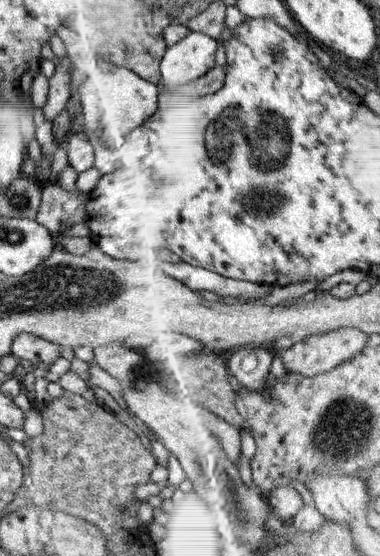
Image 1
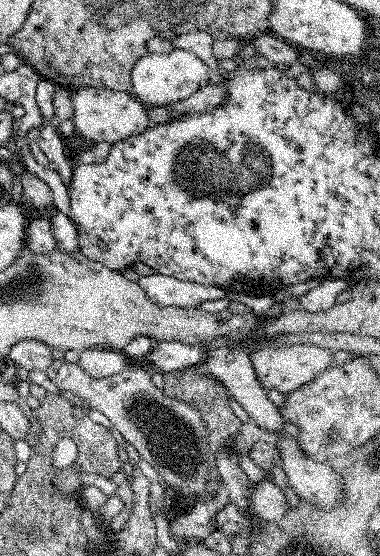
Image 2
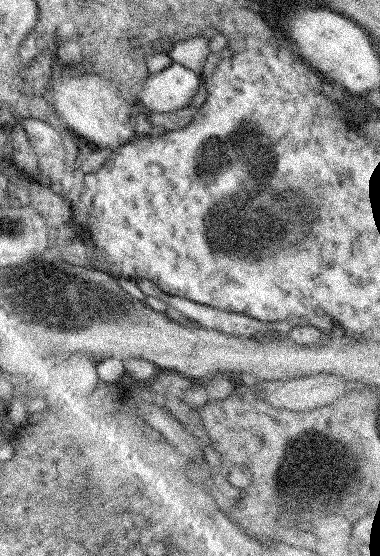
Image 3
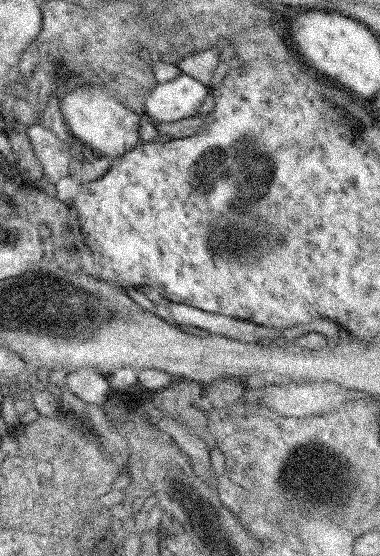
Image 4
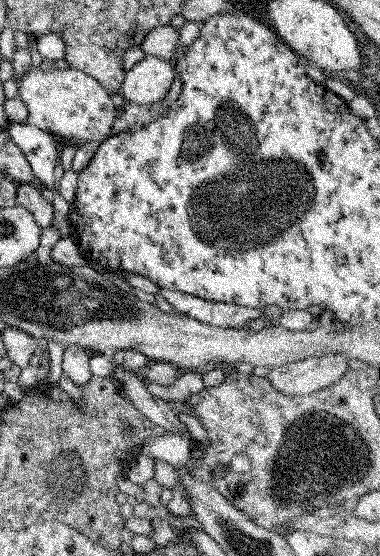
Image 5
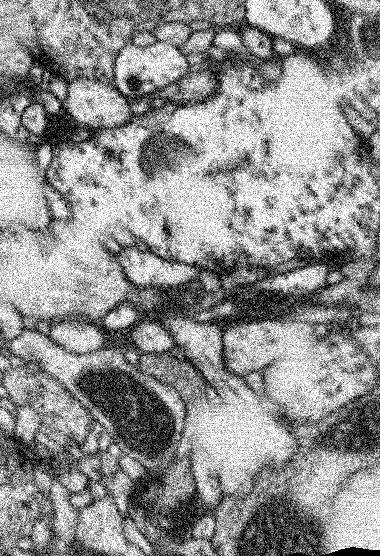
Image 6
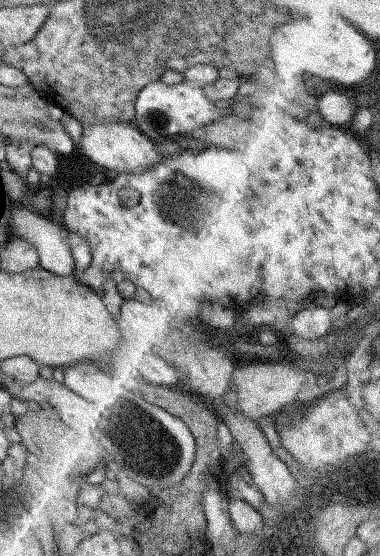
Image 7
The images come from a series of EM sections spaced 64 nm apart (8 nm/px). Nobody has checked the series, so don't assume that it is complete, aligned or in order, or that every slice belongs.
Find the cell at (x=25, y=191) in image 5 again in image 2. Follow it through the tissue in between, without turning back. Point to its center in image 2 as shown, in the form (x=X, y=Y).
(x=36, y=194)

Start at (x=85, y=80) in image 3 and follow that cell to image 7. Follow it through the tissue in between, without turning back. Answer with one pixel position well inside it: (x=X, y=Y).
(x=120, y=148)

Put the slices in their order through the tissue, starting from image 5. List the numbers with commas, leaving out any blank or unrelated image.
5, 3, 4, 1, 2, 6, 7

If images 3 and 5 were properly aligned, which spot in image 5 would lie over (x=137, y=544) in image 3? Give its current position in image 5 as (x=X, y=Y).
(x=125, y=522)

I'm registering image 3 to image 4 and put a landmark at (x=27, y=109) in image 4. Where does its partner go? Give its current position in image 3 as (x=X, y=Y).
(x=23, y=102)

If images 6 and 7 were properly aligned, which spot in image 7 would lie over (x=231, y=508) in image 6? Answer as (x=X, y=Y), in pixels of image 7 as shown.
(x=241, y=547)

